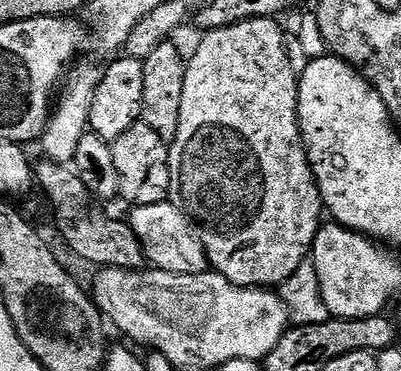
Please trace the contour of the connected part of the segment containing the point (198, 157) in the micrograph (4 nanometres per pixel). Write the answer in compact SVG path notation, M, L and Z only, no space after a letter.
M275 18L247 19L222 29L214 29L203 36L204 40L196 47L196 52L186 59L186 77L182 81L182 107L178 109L178 133L168 148L168 164L170 165L170 189L168 199L179 211L184 212L189 220L198 228L204 248L208 254L208 265L217 275L221 275L239 287L259 287L276 289L287 281L290 273L306 262L314 237L322 226L322 218L326 208L312 167L308 164L308 150L300 138L300 122L298 121L298 76L291 68L284 44L285 28L279 27Z

